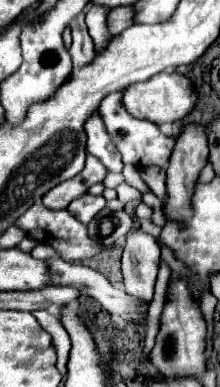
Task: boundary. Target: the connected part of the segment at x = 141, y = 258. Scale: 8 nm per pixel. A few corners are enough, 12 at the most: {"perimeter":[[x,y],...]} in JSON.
{"perimeter":[[132,228],[124,290],[150,302],[162,258],[156,238]]}

